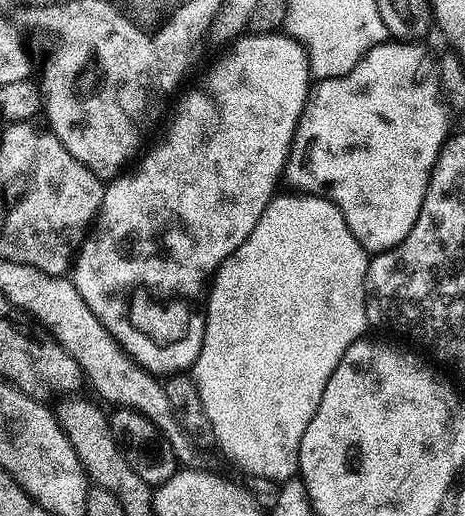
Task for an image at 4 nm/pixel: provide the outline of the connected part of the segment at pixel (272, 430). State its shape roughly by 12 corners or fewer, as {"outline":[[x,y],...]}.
{"outline":[[276,195],[215,272],[193,379],[251,476],[369,328],[369,254]]}

